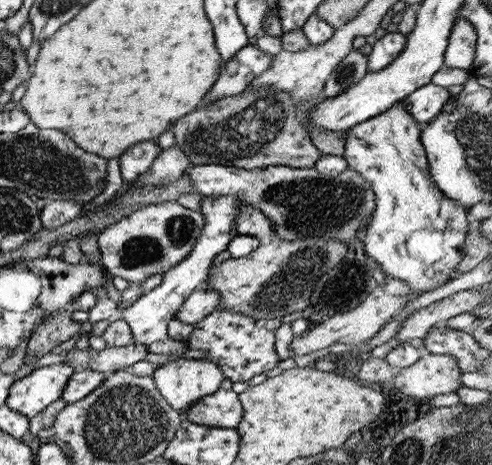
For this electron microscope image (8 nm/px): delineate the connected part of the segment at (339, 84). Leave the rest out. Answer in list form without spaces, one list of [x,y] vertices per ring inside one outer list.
[[[357,52],[346,56],[328,76],[328,80],[324,84],[324,95],[334,97],[338,93],[344,93],[348,87],[354,86],[359,80],[362,80],[366,73],[368,73],[366,56],[357,54]]]

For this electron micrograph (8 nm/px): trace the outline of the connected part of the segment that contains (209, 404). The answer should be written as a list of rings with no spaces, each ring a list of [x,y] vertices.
[[[218,388],[214,394],[200,398],[185,414],[185,420],[210,427],[236,428],[244,408],[236,392]]]

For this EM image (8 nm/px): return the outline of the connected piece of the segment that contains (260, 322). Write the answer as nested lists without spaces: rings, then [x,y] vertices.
[[[216,310],[193,324],[193,331],[178,349],[204,350],[202,360],[218,364],[225,378],[233,383],[249,381],[256,374],[272,370],[280,361],[274,347],[274,334],[283,324],[282,317],[268,319],[244,315],[236,311]]]

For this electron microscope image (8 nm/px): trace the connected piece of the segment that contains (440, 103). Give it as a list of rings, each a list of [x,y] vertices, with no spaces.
[[[431,82],[414,90],[410,96],[406,96],[402,103],[406,105],[406,111],[421,125],[432,123],[443,112],[444,106],[452,98],[446,88],[436,86]]]

